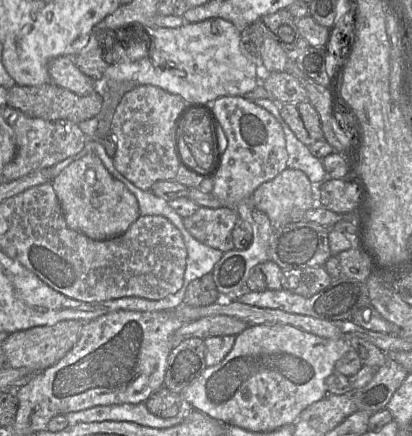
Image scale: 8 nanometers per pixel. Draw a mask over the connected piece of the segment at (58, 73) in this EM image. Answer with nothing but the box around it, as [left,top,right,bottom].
[48,56,99,95]

